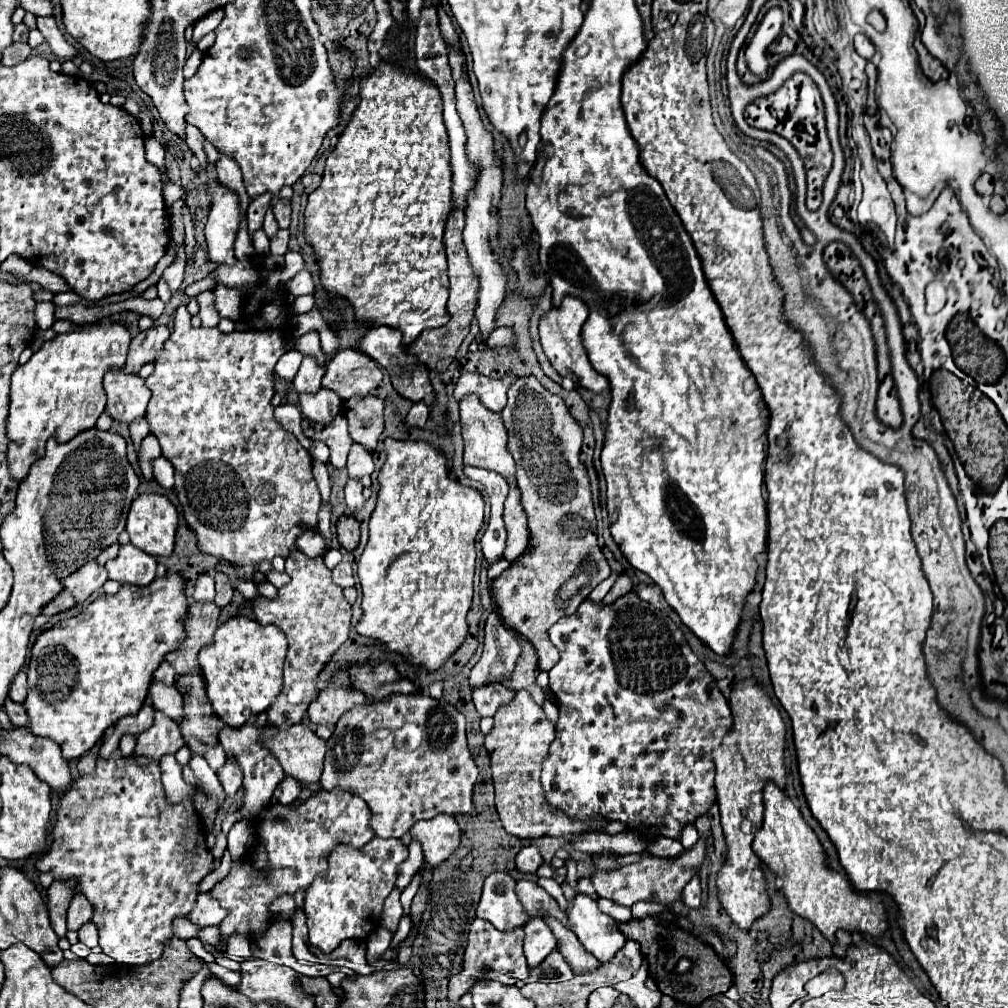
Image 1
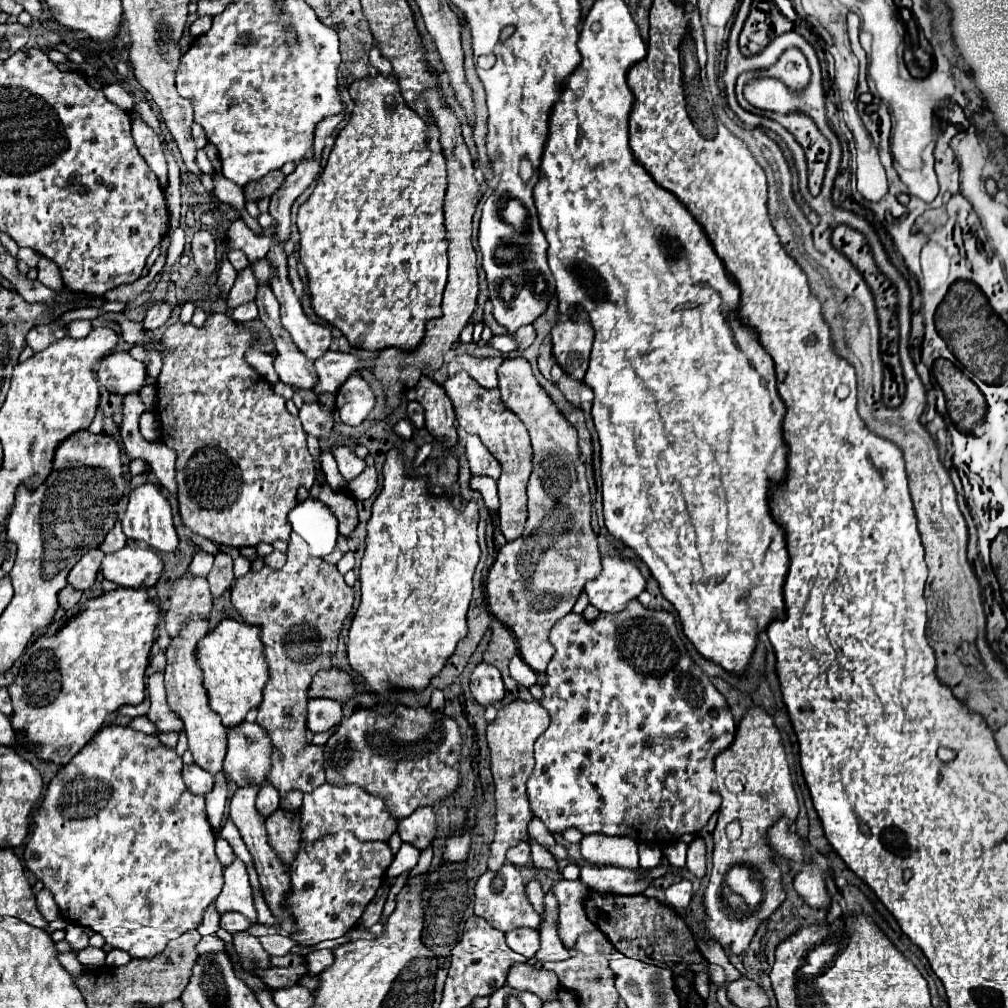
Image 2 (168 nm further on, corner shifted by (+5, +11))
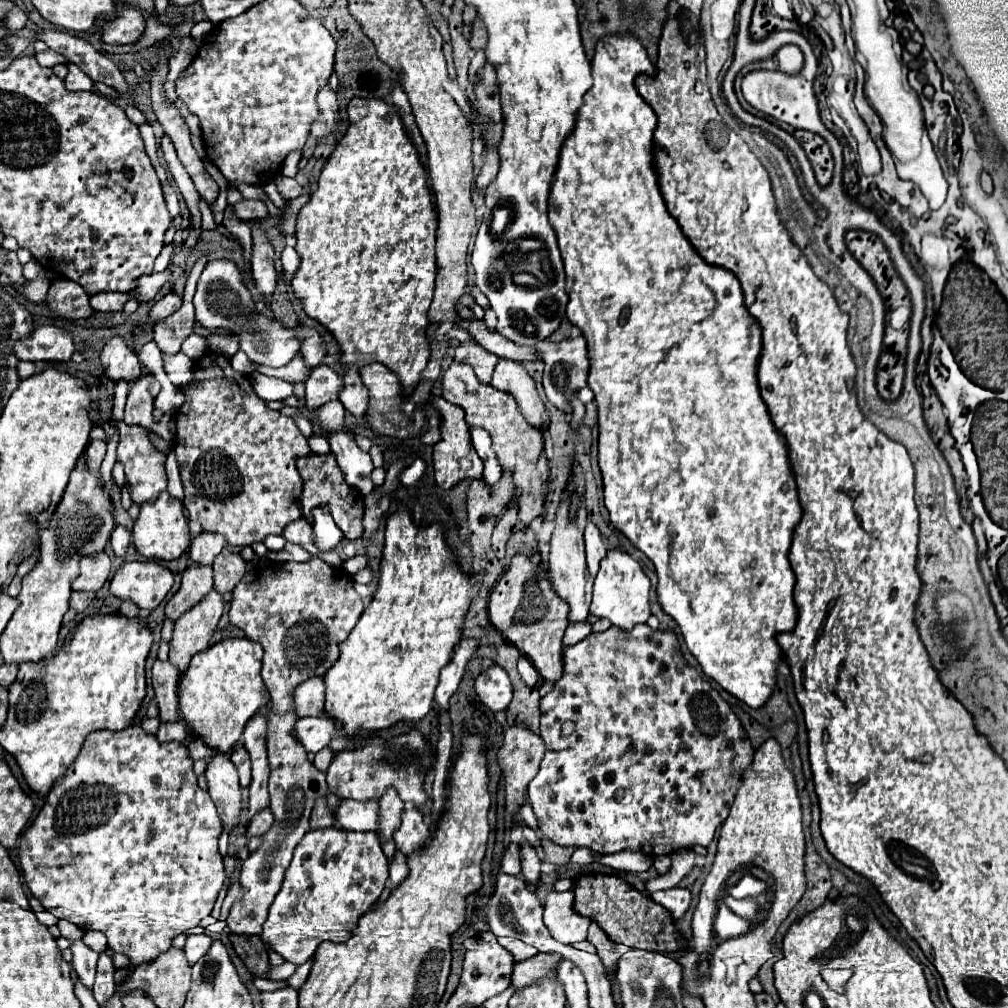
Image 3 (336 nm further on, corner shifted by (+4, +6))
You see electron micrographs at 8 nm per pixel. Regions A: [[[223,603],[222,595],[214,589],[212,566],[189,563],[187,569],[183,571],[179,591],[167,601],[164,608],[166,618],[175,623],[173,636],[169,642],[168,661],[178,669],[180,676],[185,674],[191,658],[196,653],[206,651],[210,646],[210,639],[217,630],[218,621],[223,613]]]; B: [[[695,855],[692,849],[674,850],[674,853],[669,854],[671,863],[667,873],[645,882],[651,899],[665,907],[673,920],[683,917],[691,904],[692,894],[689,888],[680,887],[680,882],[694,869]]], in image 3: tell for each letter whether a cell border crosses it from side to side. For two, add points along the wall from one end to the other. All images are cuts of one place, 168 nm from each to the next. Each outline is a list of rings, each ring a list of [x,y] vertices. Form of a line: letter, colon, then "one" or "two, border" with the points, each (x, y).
A: two, border (213, 589), (193, 606), (174, 621)
B: two, border (679, 885), (664, 889), (650, 893)

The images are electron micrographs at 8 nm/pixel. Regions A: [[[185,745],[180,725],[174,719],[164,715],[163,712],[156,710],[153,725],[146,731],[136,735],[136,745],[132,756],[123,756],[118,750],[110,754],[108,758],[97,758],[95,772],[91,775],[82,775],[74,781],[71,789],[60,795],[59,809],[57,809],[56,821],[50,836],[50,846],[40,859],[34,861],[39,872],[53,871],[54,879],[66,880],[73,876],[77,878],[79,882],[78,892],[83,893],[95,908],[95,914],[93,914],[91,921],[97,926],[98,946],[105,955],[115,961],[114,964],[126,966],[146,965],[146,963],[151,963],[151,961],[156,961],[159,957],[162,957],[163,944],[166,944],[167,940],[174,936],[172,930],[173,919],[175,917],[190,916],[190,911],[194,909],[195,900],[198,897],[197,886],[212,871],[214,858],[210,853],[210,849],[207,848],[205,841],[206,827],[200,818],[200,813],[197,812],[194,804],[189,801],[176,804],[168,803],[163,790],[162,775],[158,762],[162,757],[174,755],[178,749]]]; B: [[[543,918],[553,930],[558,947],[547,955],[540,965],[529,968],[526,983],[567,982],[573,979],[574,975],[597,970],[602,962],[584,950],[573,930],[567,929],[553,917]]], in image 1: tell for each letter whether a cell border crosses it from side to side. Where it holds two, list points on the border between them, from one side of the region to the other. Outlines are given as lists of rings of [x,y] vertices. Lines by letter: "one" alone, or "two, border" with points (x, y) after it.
A: two, border (131, 756), (136, 759), (143, 757), (157, 762)
B: two, border (556, 950), (566, 960), (574, 974)

